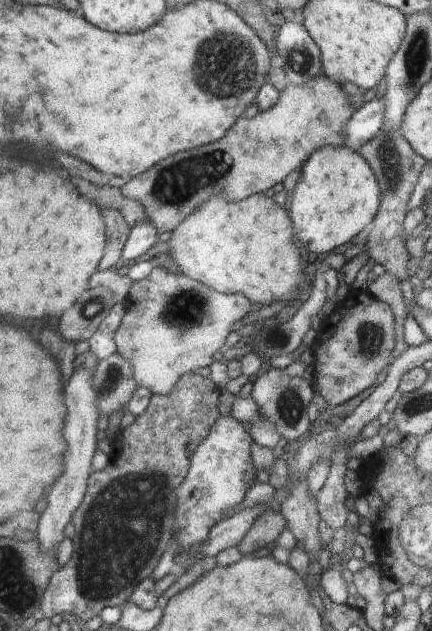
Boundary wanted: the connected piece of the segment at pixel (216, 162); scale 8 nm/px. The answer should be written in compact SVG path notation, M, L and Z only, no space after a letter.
M323 73L308 78L304 84L289 85L280 92L278 102L264 112L258 111L252 118L242 118L230 132L208 146L182 152L178 156L170 156L158 164L158 168L150 168L146 176L130 178L121 188L124 196L137 200L144 207L147 218L156 226L157 232L172 232L178 228L182 220L186 220L196 208L200 208L206 200L210 200L214 194L224 194L230 200L244 200L252 196L254 192L270 192L274 184L283 182L286 176L294 171L300 171L309 156L322 146L346 145L346 123L352 116L352 108L348 106L346 94L338 86L337 81L330 80Z

